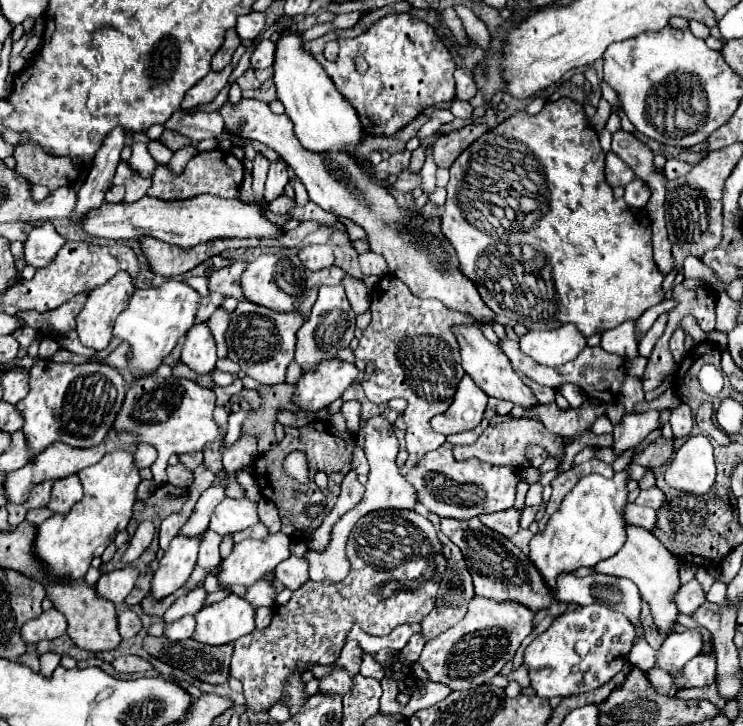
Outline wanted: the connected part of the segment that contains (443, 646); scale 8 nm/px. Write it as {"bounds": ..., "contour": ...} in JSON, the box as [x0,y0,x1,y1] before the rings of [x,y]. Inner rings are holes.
{"bounds":[416,597,536,691],"contour":[[[474,597],[468,605],[466,617],[436,639],[426,641],[416,663],[424,667],[428,681],[442,683],[452,691],[464,691],[488,683],[514,657],[522,639],[532,631],[534,615],[536,613],[516,601],[496,603],[492,599]]]}

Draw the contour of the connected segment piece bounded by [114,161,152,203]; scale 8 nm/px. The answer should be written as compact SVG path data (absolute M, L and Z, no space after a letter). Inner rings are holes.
M124 161L118 165L116 175L114 175L114 185L124 185L126 187L126 195L124 195L126 203L134 203L134 201L142 199L146 195L148 187L150 187L150 183L152 183L152 179L140 177Z

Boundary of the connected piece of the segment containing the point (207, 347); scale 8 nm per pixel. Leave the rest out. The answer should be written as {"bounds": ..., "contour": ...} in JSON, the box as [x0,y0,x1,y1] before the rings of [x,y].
{"bounds":[180,323,216,373],"contour":[[[206,323],[194,325],[186,333],[180,361],[196,373],[210,373],[216,365],[216,345]]]}

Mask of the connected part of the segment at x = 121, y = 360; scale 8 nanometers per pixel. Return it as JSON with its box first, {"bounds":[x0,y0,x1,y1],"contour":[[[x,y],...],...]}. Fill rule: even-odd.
{"bounds":[91,342,130,369],"contour":[[[126,342],[123,343],[125,344],[120,344],[112,353],[110,353],[104,359],[97,359],[93,356],[91,357],[91,361],[97,363],[108,363],[119,368],[128,369],[128,360],[126,354],[127,351],[129,351],[130,346]]]}

